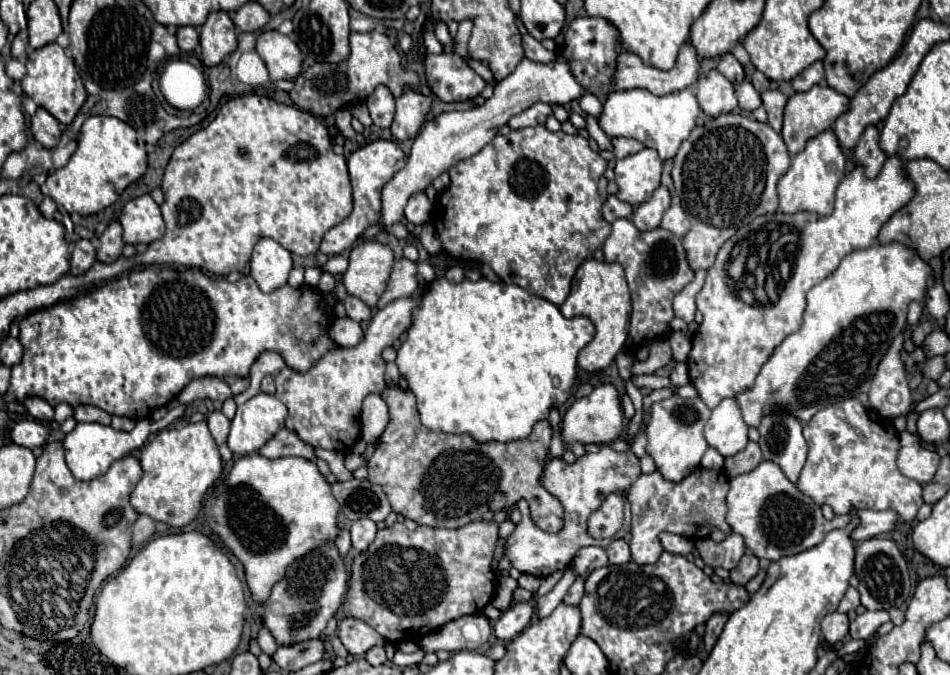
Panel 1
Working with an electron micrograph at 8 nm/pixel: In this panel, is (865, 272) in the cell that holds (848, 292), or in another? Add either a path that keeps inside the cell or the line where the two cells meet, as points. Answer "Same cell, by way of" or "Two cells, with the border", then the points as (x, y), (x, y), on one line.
Same cell, by way of (855, 281)

